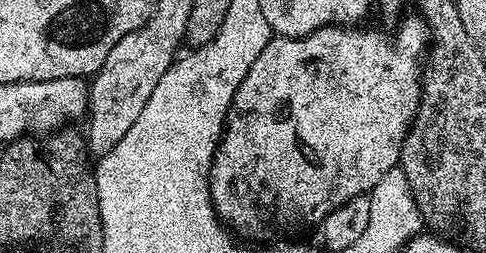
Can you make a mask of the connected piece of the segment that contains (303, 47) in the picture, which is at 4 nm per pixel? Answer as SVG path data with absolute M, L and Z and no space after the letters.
M412 16L412 18L407 18L407 19L405 19L405 20L404 20L404 22L403 22L403 23L401 23L401 24L400 24L400 26L399 26L399 31L397 31L397 32L396 32L396 34L395 34L395 35L393 35L393 36L392 36L392 38L390 38L390 36L389 36L389 35L387 35L387 34L386 34L386 32L385 32L385 31L383 31L383 30L359 30L359 29L363 29L363 28L356 28L356 27L355 27L355 26L354 26L354 25L351 25L351 24L347 24L347 25L343 25L343 24L336 24L336 25L333 25L333 26L326 26L326 27L325 27L325 28L321 28L321 29L320 29L320 30L315 30L315 31L313 31L313 33L312 33L312 34L306 34L306 35L305 35L305 37L304 37L304 38L284 38L284 37L282 37L282 36L275 36L275 37L272 37L272 40L271 40L271 42L270 42L270 43L269 43L269 44L265 44L265 52L261 52L261 56L257 56L257 60L253 60L253 68L249 68L249 72L245 72L245 80L241 80L241 84L240 84L240 85L239 85L239 87L238 87L238 88L237 88L237 92L236 92L236 93L235 93L235 95L234 95L234 96L233 96L233 104L232 104L232 105L231 105L231 107L230 107L230 108L229 108L229 112L228 112L228 113L227 113L227 124L226 124L226 127L225 127L225 129L224 129L224 132L223 132L223 136L222 136L222 138L220 138L220 139L219 139L219 146L218 146L218 148L216 148L216 150L215 150L215 159L214 159L214 160L213 160L213 161L212 161L212 162L211 162L211 179L210 179L210 180L209 180L209 188L210 188L210 189L211 189L211 199L212 199L212 200L213 200L213 204L214 204L214 205L215 205L215 215L216 215L216 216L218 216L218 218L219 218L219 220L220 220L220 222L222 222L222 223L223 223L223 225L224 225L224 226L226 226L226 227L228 227L228 228L230 228L230 229L231 229L231 230L232 230L232 231L234 231L234 233L235 233L235 234L236 234L236 235L239 235L239 236L243 236L243 235L242 235L242 234L259 234L259 233L261 233L261 232L262 232L262 230L271 230L271 229L273 229L273 228L274 228L274 226L275 226L275 225L279 225L279 226L280 226L280 228L281 228L281 229L283 229L283 230L287 230L287 229L289 229L289 228L290 228L290 226L295 226L295 225L297 225L297 224L298 224L298 222L311 222L311 224L318 224L318 223L319 223L319 222L320 222L320 221L321 221L321 220L325 220L325 216L329 216L329 212L333 212L333 208L337 208L337 207L338 207L338 206L340 206L340 205L341 205L341 204L345 204L345 203L346 203L346 202L348 202L348 200L349 200L349 199L350 199L350 198L355 198L355 197L356 197L356 196L358 196L358 195L359 195L359 194L367 194L367 193L368 193L368 192L369 192L369 191L370 191L370 190L372 190L372 189L373 189L373 188L374 188L374 186L375 186L375 185L376 185L376 184L377 184L377 180L381 180L381 176L385 176L385 172L389 172L389 171L390 171L390 170L393 170L393 169L396 169L396 167L398 167L398 165L399 165L399 153L400 153L400 152L401 152L401 148L402 148L402 147L403 147L403 141L404 141L404 140L405 140L405 136L406 136L406 135L407 135L407 127L408 127L408 126L410 126L410 125L411 125L411 122L412 122L412 120L414 120L414 118L415 118L415 113L416 113L416 112L417 112L417 108L418 108L418 107L419 107L419 96L420 96L420 93L421 93L421 63L422 63L422 62L423 62L423 61L424 61L424 58L425 58L425 55L426 55L426 53L427 53L427 51L428 51L428 49L429 49L429 35L428 35L428 33L427 33L427 26L426 26L426 25L425 25L425 24L424 24L424 23L423 23L423 20L422 20L422 18L420 18L420 17L418 17L418 16Z

